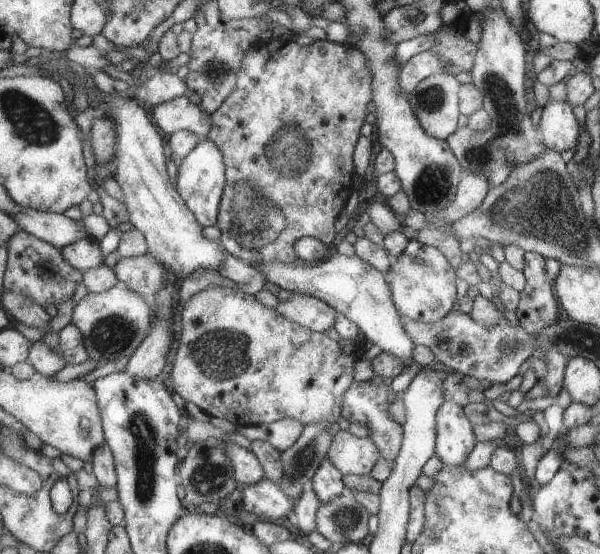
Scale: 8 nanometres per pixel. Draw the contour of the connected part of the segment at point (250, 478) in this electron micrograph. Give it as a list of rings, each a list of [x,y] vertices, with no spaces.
[[[229,438],[221,440],[221,442],[225,444],[223,450],[225,450],[225,454],[231,460],[233,465],[233,480],[235,480],[239,488],[255,484],[255,482],[259,482],[264,477],[257,458],[253,456],[253,453],[249,449],[233,444]]]

